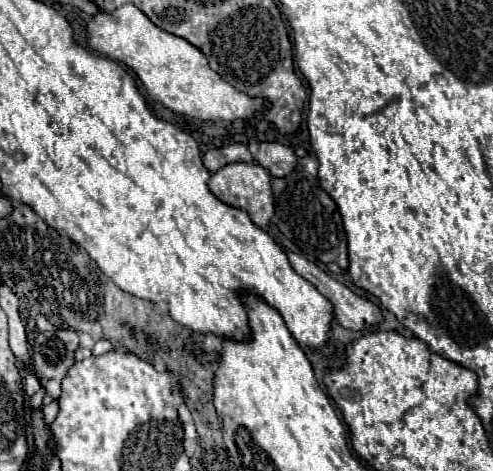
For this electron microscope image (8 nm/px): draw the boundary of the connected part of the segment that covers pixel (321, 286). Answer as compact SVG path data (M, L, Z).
M288 253L288 259L294 271L304 279L308 279L334 305L336 323L340 323L342 327L352 331L362 331L366 327L372 327L384 321L382 311L376 303L356 295L354 291L350 291L340 281L332 279L326 271L322 271L318 265L308 261L306 257L298 253Z

